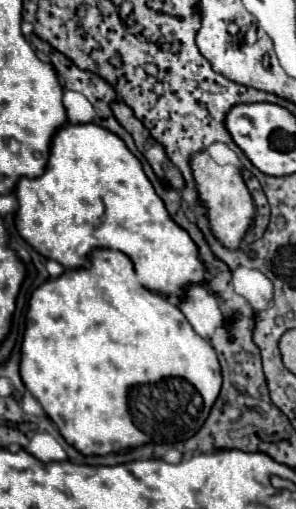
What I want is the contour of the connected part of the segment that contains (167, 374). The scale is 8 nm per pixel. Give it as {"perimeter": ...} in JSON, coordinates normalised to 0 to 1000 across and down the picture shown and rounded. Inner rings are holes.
{"perimeter":[[[318,489],[304,497],[297,525],[230,528],[196,548],[155,552],[108,576],[95,619],[88,619],[88,654],[81,654],[81,670],[74,670],[68,737],[74,737],[74,749],[95,764],[95,772],[108,772],[135,788],[135,796],[149,800],[162,819],[196,835],[216,862],[243,878],[277,886],[284,894],[432,890],[493,870],[588,874],[588,870],[642,862],[649,855],[662,855],[676,847],[696,819],[709,815],[709,804],[716,804],[716,796],[743,772],[743,756],[750,756],[750,725],[743,725],[743,713],[736,713],[736,701],[730,701],[730,690],[716,686],[716,678],[649,646],[649,639],[635,635],[635,627],[595,599],[581,599],[561,583],[547,583],[534,576],[507,576],[493,564],[473,560],[473,552],[459,548],[459,536],[453,536],[453,521],[419,497],[372,493],[372,489]]]}

